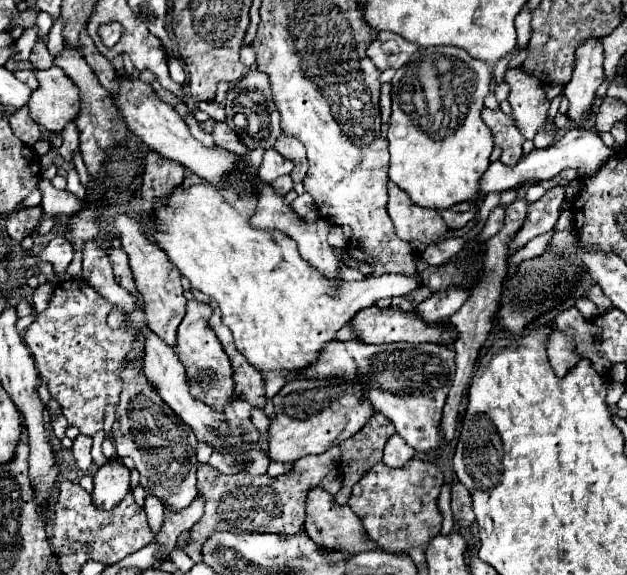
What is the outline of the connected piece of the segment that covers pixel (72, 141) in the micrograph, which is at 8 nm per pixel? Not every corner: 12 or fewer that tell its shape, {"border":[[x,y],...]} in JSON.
{"border":[[68,124],[62,132],[60,156],[72,162],[78,152],[76,124]]}

